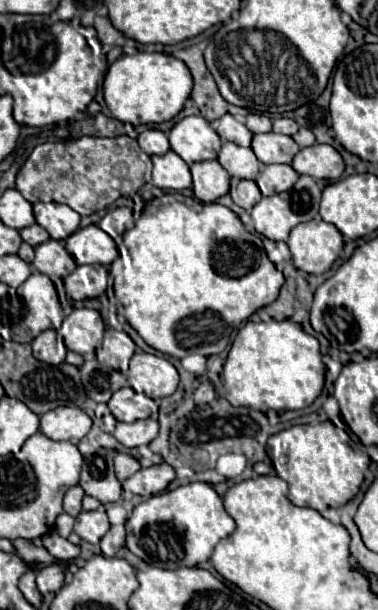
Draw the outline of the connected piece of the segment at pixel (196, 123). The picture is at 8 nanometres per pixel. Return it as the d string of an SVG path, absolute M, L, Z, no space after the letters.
M186 116L170 130L170 146L186 164L194 164L214 160L222 142L206 118Z

